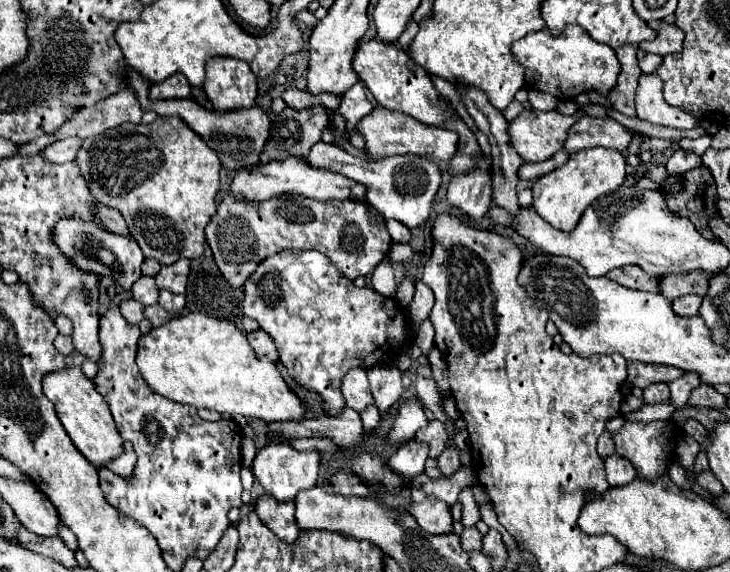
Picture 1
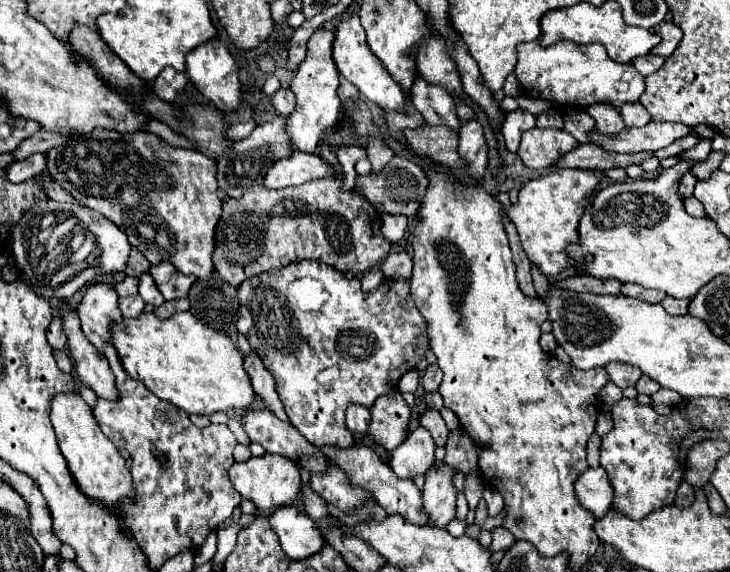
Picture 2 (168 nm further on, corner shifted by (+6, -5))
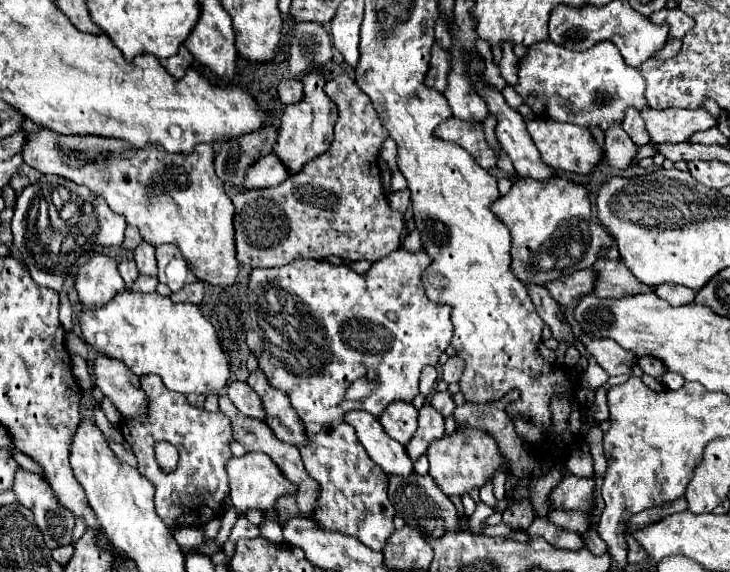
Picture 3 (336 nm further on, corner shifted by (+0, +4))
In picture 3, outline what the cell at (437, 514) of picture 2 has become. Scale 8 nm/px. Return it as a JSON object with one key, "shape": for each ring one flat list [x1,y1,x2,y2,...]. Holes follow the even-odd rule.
{"shape":[[458,428,456,432,434,440,428,448,428,460,430,476,446,496,460,496,470,492,472,488,482,488,502,466,506,466,506,460,500,454,492,434,480,432,478,428]]}

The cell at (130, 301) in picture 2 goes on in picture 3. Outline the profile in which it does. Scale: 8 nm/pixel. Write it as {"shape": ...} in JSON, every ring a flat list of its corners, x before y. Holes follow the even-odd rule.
{"shape":[[140,274,140,276,138,276,138,280,134,282,132,290,134,290,134,292,156,292,156,286,158,286,158,278]]}

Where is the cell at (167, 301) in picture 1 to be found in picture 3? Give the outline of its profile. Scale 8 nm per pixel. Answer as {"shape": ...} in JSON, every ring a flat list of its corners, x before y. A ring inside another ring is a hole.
{"shape":[[140,240,140,248,136,248,132,254,134,254,138,270,142,274,156,276,156,258,154,258,154,246,152,244,148,244,146,240]]}

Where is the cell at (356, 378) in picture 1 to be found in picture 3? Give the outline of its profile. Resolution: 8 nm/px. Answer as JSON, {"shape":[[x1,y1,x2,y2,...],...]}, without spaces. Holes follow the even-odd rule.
{"shape":[[352,410,346,414,344,420,354,426,364,450,386,474,410,476,414,472,406,448,400,446,396,440,392,440,372,414,362,410]]}

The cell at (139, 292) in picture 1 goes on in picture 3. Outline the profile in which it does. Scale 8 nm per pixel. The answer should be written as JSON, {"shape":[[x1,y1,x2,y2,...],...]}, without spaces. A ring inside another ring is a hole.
{"shape":[[134,260,120,262,120,264,118,264,118,272,120,272,120,276,122,276,122,280,124,280,126,288,130,290,130,288,132,288,132,284,136,282,136,278,138,278,138,268,136,268,136,262,134,262]]}

